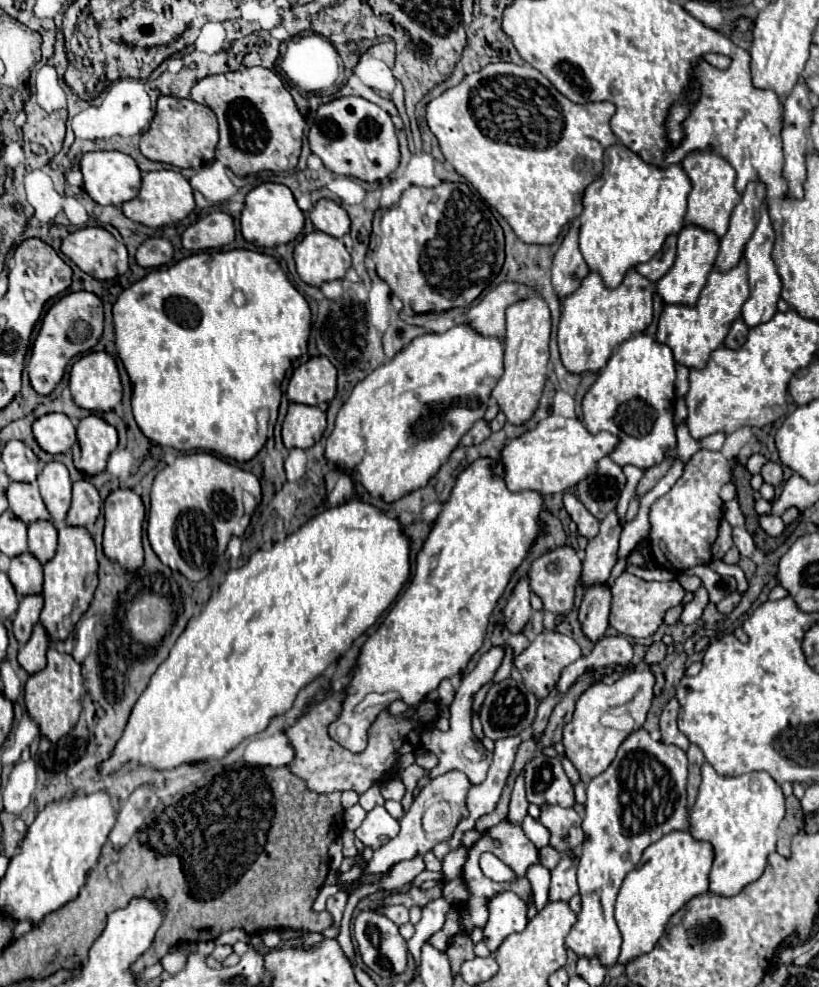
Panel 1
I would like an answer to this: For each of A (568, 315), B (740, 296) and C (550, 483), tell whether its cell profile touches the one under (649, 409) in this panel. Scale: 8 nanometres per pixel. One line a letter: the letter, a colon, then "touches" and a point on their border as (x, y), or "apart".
A: touches (619, 345)
B: touches (668, 347)
C: touches (601, 431)

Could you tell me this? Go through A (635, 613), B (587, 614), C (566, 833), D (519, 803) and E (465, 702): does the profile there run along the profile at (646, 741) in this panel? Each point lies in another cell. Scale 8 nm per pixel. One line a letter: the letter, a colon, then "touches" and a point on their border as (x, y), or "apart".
A: apart
B: apart
C: touches (583, 832)
D: apart
E: apart

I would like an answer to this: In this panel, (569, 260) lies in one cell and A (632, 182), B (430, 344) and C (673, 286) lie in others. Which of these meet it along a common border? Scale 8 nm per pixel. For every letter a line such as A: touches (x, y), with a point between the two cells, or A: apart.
A: touches (580, 250)
B: apart
C: apart

